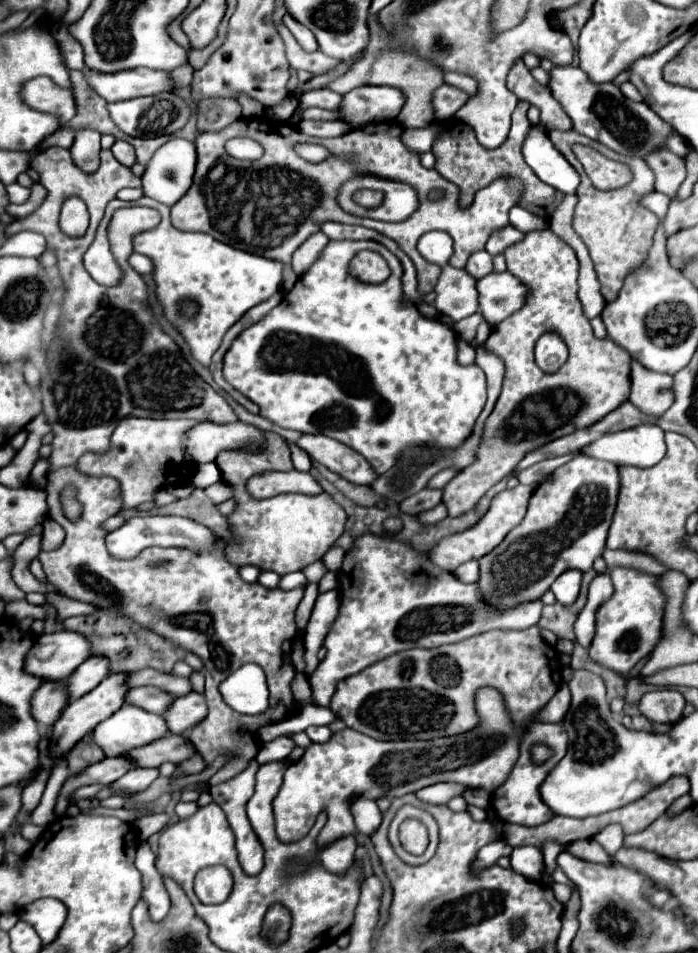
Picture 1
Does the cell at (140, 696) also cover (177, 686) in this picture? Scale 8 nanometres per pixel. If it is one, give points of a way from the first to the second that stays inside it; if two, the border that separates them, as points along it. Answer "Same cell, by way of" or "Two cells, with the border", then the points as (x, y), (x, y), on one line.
Two cells, with the border (130, 689), (139, 686), (153, 685), (157, 688), (162, 688), (164, 691), (170, 692), (173, 696), (176, 697)

